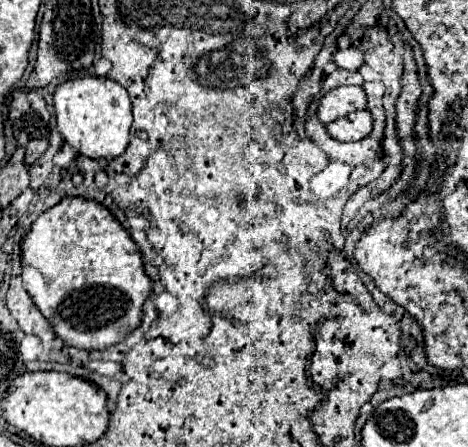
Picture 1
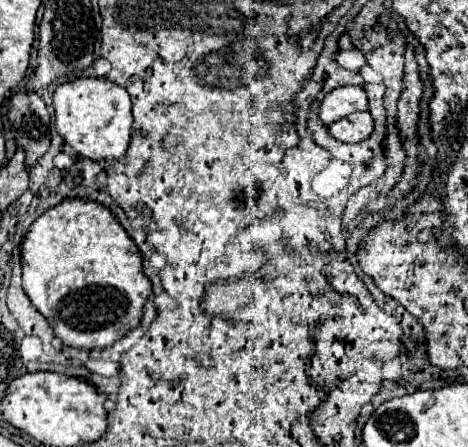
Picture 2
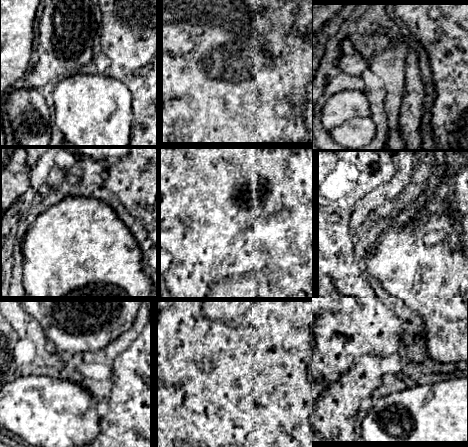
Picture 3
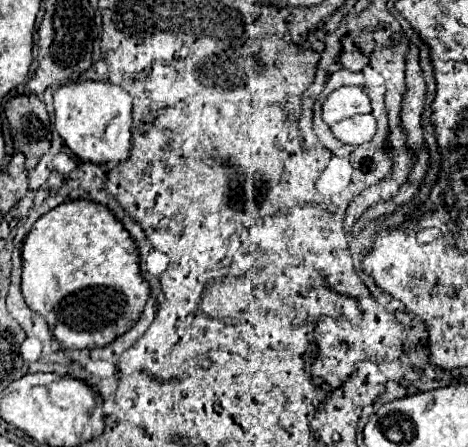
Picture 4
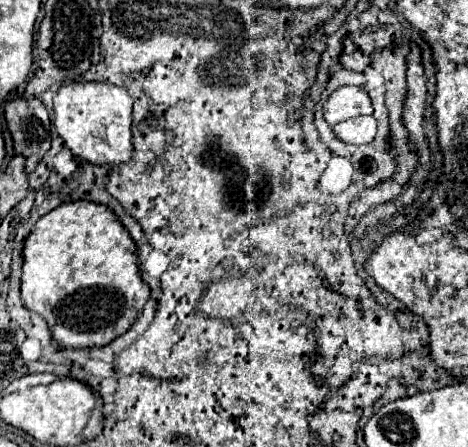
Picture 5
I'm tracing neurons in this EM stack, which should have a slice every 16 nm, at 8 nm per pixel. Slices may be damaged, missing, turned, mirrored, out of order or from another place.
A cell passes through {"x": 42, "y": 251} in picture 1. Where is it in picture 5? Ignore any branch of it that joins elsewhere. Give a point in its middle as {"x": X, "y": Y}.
{"x": 81, "y": 274}

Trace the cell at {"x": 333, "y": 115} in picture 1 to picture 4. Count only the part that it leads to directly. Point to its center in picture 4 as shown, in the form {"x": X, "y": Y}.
{"x": 344, "y": 102}

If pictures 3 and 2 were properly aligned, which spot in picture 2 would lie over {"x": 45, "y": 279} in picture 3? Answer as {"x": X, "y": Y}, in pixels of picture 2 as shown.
{"x": 44, "y": 282}

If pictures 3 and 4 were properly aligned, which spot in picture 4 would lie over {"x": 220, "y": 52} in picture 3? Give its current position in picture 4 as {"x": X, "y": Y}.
{"x": 213, "y": 60}

